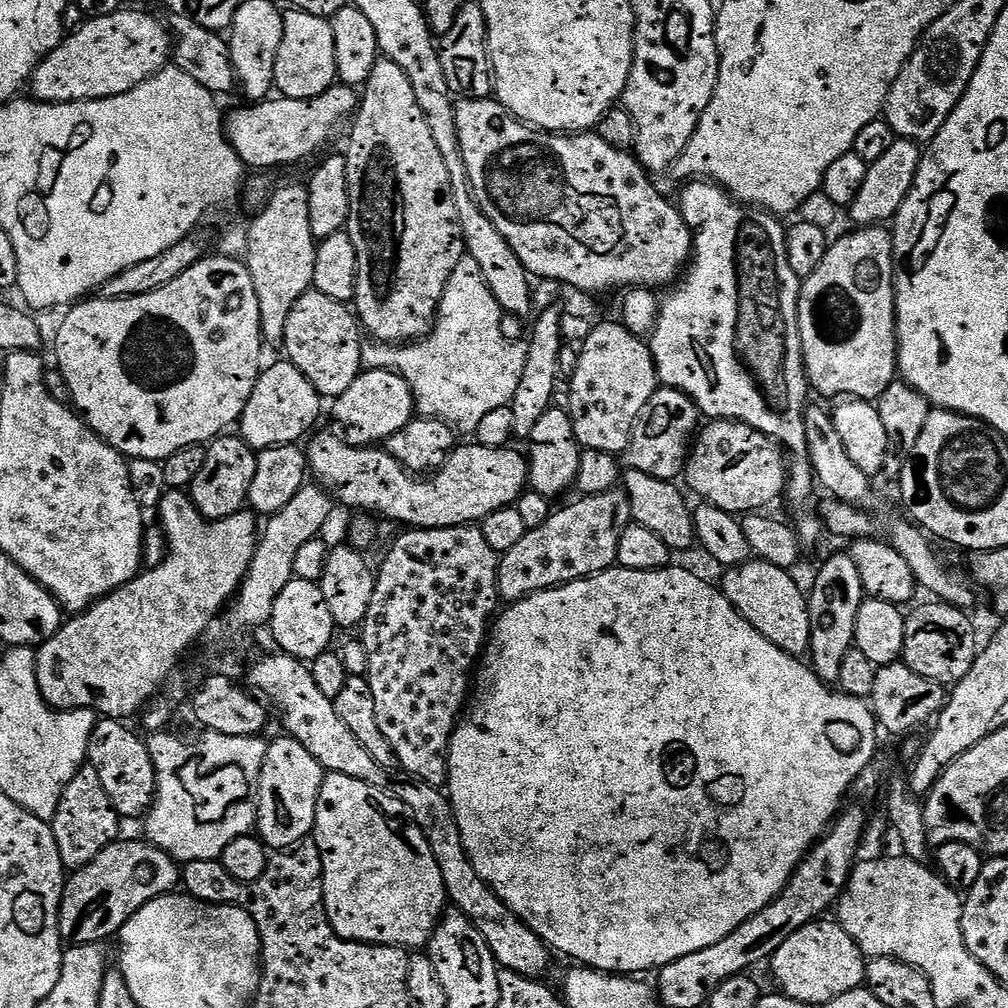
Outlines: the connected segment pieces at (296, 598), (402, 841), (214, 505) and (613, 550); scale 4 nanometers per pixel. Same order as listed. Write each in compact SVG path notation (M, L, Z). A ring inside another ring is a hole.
M295 578L288 583L286 590L282 590L282 594L278 594L278 602L274 602L271 628L272 636L280 647L277 649L285 656L293 656L305 662L317 660L323 652L329 651L333 647L332 635L338 632L319 583Z
M329 772L325 775L322 790L318 794L314 842L320 851L322 870L324 871L324 913L328 915L330 926L343 940L355 940L357 944L389 944L391 948L405 950L420 950L427 945L428 939L434 934L436 925L440 922L440 917L446 911L446 893L442 882L442 870L438 870L438 862L434 858L422 830L413 822L412 815L407 808L402 806L402 802L398 802L394 797L387 796L382 790L378 790L358 778Z
M221 434L207 445L206 462L194 478L190 495L196 509L207 520L230 518L248 504L250 482L254 482L257 453L236 434Z
M609 490L598 491L593 496L581 495L577 499L573 504L566 505L565 508L557 507L549 520L542 522L542 526L529 528L522 542L518 542L518 546L512 547L509 552L500 556L496 591L501 601L524 600L536 592L558 588L562 584L582 580L585 576L596 576L599 572L604 572L616 564L622 522L632 520L628 495L623 490Z

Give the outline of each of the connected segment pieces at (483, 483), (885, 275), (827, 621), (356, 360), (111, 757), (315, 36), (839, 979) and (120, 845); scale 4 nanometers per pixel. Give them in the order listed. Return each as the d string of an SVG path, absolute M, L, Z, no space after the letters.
M317 431L306 444L306 455L311 475L339 503L341 500L346 507L356 508L352 510L359 510L364 514L381 512L386 519L397 520L398 523L404 524L400 526L407 526L412 530L475 525L477 522L485 520L490 514L494 514L494 510L513 507L520 499L520 495L529 487L528 461L525 453L523 451L515 452L515 447L512 446L491 448L469 442L465 448L457 447L448 455L448 461L441 468L435 469L427 478L413 478L408 469L398 463L383 447L356 448L337 433L336 437L332 432L319 432Z
M873 226L871 228L857 227L856 232L844 236L841 240L833 239L826 250L826 258L822 258L818 270L814 274L803 277L800 285L800 301L798 302L798 330L802 338L802 354L804 355L804 369L808 375L811 391L820 396L840 396L836 398L851 398L875 402L880 395L897 379L896 367L896 282L894 279L894 265L892 263L892 234L887 227Z
M851 555L832 556L816 572L812 592L807 593L810 614L810 667L818 679L832 686L839 681L842 658L854 647L854 622L858 610L865 602L862 578L858 578L858 566Z
M309 290L298 298L294 310L290 310L282 348L288 351L285 352L288 361L298 366L306 378L310 378L314 390L318 390L321 397L335 398L346 394L354 378L361 374L360 336L362 325L349 305L334 302L334 298L326 298L326 294Z
M97 719L96 729L90 734L86 760L91 768L98 770L113 810L122 818L143 817L156 798L156 771L149 745L145 741L143 744L128 726L119 720Z
M291 11L284 12L282 46L278 46L278 62L274 62L274 88L286 98L318 98L337 83L332 21L309 12Z
M821 918L794 930L782 946L770 957L772 976L783 995L810 1006L826 1006L834 998L864 984L866 957L860 947L846 934L846 930L835 919Z
M117 839L116 843L106 846L94 862L75 869L67 877L62 902L60 903L60 939L65 945L100 944L119 933L122 925L128 921L146 902L159 896L175 893L182 884L182 868L172 856L161 848L156 848L147 839L124 840Z

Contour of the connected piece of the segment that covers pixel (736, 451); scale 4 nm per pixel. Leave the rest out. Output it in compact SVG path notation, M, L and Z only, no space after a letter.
M713 420L699 429L691 445L686 459L687 476L689 486L703 503L733 514L752 514L767 509L764 507L771 500L782 496L788 468L785 453L769 436L737 420Z

